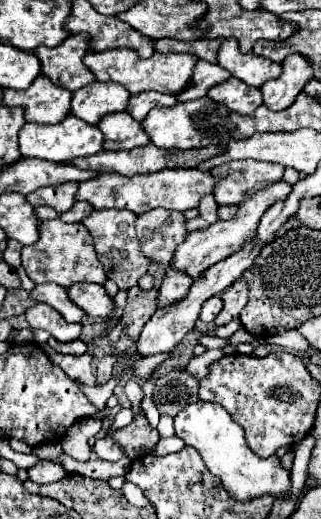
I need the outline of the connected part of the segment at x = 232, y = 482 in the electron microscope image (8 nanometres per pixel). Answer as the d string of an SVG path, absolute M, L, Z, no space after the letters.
M197 401L195 405L187 405L175 417L175 433L187 445L195 447L207 469L219 477L223 487L227 489L229 497L235 501L253 501L263 495L271 495L275 499L289 499L291 497L291 473L281 467L279 457L271 455L269 459L261 459L259 455L251 453L249 445L245 443L243 427L237 425L223 407L215 403Z

